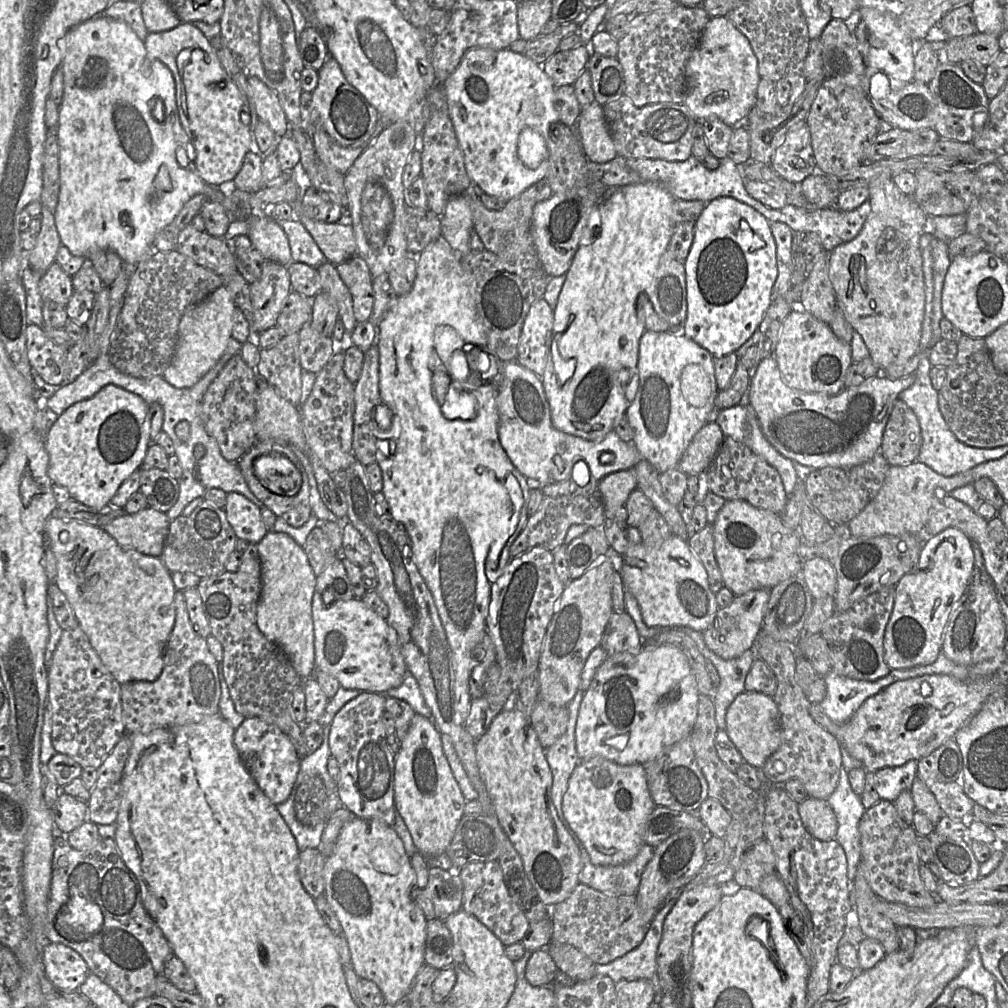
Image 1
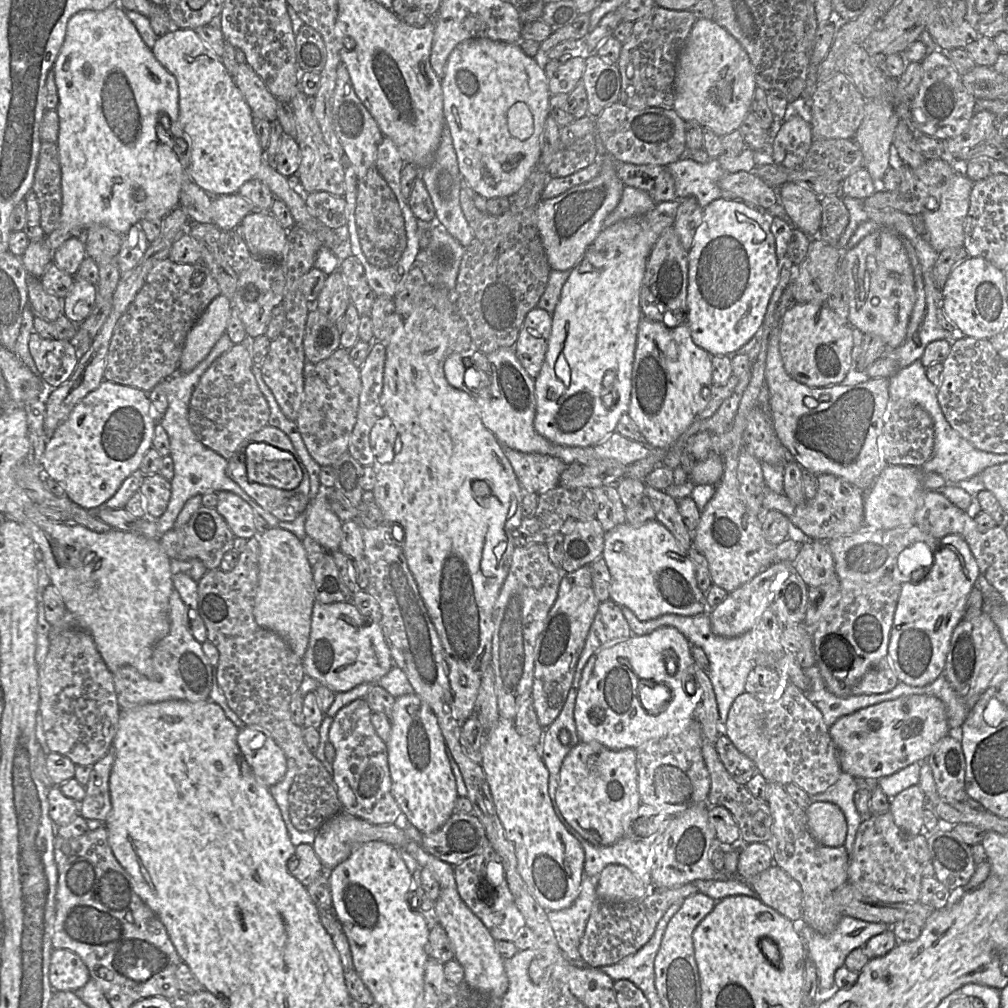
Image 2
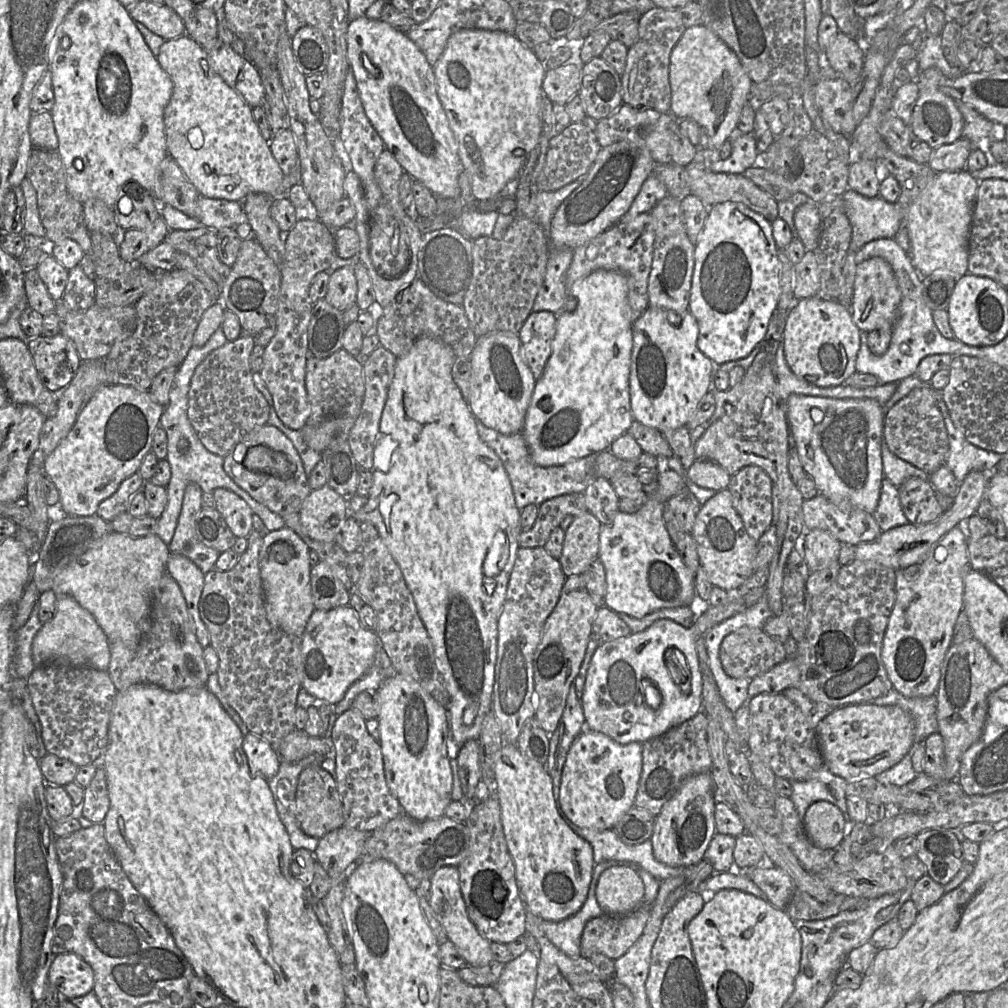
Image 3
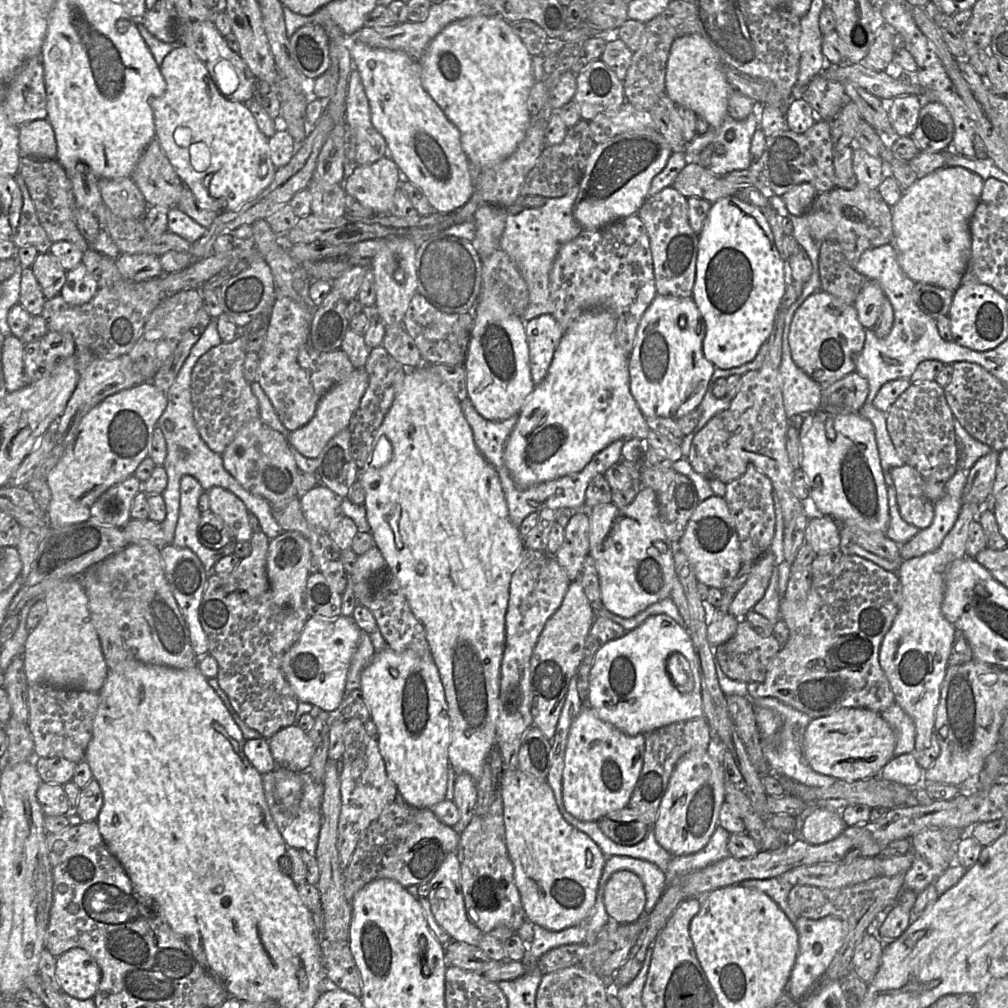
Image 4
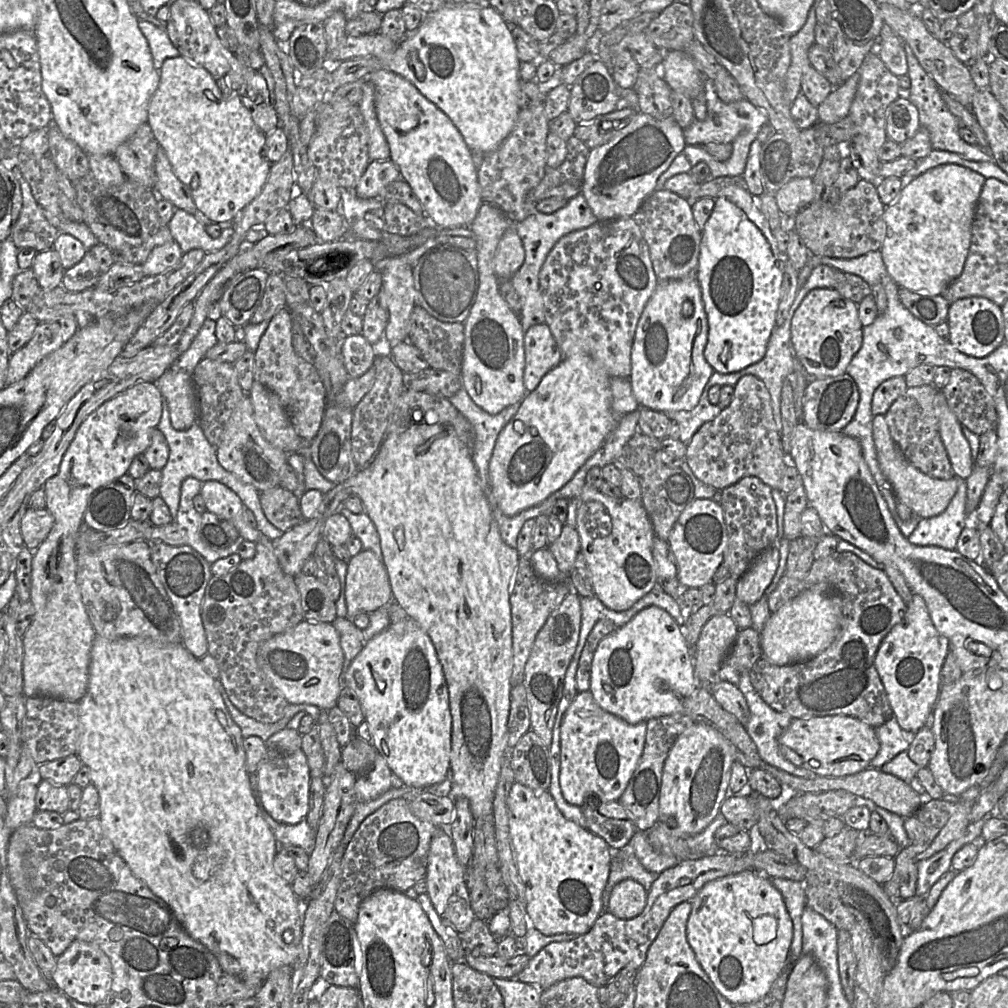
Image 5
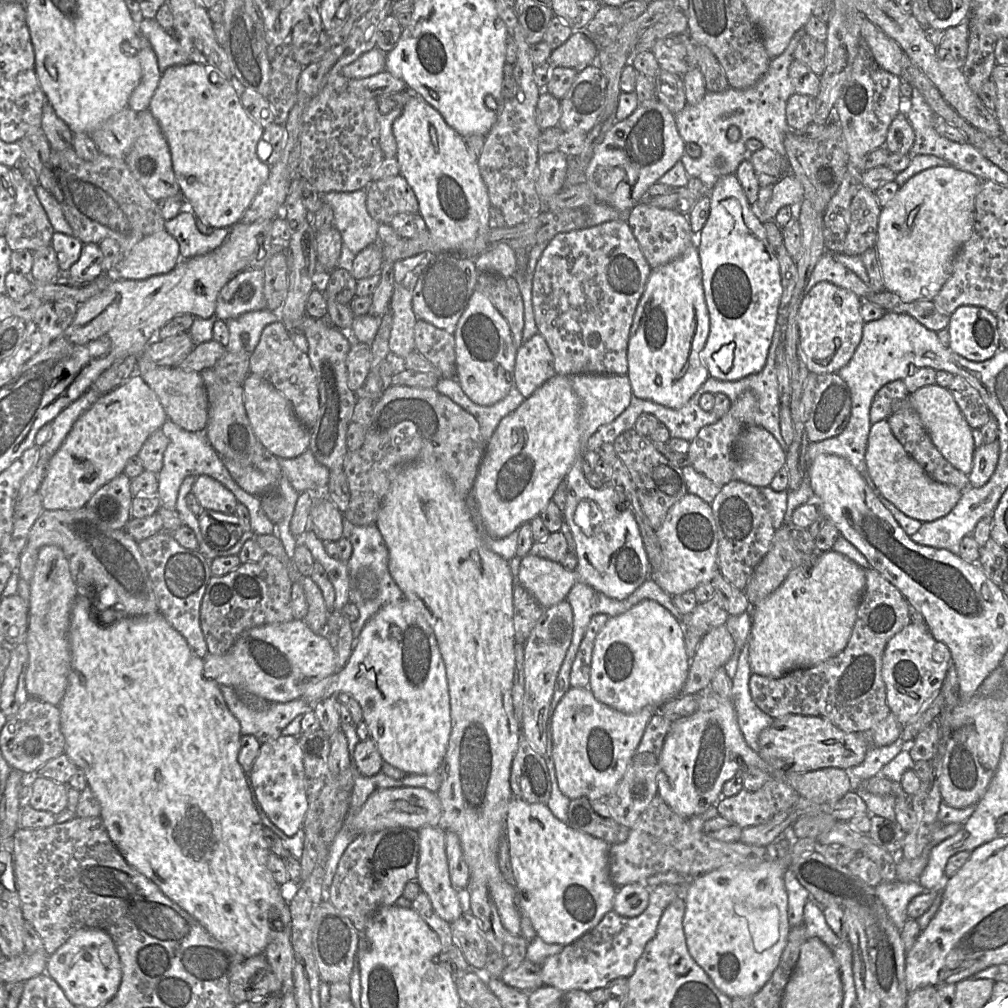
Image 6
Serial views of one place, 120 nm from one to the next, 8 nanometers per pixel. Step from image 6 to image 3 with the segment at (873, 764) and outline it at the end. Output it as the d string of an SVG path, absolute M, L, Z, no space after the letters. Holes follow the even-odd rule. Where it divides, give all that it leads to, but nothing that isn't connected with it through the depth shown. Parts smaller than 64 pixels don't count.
M893 688L886 695L871 700L876 705L896 705L908 712L914 721L914 744L920 744L933 733L938 732L938 698L936 694L927 697L909 698Z

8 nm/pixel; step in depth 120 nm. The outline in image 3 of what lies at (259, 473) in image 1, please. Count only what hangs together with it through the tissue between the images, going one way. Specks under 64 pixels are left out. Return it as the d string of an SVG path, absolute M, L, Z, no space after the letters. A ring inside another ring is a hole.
M264 445L248 449L245 467L250 471L271 474L283 480L289 479L295 470L294 465L283 452Z

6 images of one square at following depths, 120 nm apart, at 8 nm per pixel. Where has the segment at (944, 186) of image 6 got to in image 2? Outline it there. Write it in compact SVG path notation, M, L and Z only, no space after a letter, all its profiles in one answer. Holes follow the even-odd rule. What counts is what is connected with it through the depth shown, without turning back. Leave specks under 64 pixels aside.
M964 174L955 175L935 211L915 214L922 215L929 242L938 253L964 247L964 227L974 183Z

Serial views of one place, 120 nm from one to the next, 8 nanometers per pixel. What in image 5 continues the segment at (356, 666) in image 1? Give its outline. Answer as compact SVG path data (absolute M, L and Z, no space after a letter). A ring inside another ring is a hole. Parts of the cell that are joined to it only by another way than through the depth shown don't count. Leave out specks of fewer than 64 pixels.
M304 619L295 627L262 643L258 649L257 661L270 683L282 693L288 703L315 705L322 711L338 706L338 697L342 689L344 653L340 635L331 623Z

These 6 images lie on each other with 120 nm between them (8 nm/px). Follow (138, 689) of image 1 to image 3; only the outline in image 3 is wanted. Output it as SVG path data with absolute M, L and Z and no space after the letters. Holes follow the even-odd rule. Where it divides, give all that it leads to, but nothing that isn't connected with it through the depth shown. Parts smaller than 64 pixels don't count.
M165 573L155 589L144 632L136 649L127 648L122 642L110 642L109 676L117 691L123 691L134 684L153 684L165 690L177 692L189 688L206 687L209 672L204 660L204 648L195 634L195 624L190 616L184 596L177 582Z

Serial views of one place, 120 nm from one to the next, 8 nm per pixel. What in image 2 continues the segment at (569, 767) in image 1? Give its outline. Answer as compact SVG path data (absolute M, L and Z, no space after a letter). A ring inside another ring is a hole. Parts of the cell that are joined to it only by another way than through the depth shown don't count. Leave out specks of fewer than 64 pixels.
M572 689L569 693L567 704L562 715L544 732L542 752L552 772L550 798L558 818L565 826L569 824L562 815L556 801L557 793L561 785L561 776L568 758L582 744L582 736L576 722L576 707L579 697L579 689Z

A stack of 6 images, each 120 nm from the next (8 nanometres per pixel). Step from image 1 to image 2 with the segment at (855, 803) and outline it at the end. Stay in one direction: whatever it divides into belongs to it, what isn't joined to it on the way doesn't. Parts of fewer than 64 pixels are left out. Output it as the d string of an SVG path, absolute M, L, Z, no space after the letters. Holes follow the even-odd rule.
M842 771L838 780L825 792L809 797L809 803L816 801L828 801L837 805L842 810L847 822L847 835L844 846L848 855L848 865L858 827L864 818L864 816L862 816L857 810L854 803L854 794L856 791L857 779Z

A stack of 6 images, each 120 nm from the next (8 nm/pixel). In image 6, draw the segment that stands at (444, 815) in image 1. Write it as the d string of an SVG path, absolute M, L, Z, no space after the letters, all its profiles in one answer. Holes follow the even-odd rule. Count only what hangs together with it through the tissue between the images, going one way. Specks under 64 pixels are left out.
M404 597L383 606L364 625L346 665L309 687L301 699L311 705L338 692L349 693L360 705L363 721L384 762L406 774L438 772L451 734L451 708L444 660L432 628L418 607Z

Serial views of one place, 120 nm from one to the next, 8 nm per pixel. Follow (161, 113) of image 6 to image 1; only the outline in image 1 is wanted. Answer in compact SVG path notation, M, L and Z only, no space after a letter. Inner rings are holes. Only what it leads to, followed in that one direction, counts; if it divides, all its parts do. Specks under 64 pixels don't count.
M182 22L172 30L148 33L144 45L148 58L161 61L172 72L180 122L196 150L197 174L211 186L233 184L246 153L253 148L253 134L241 121L242 100L239 90L222 68L209 40L196 26ZM301 202L289 204L293 207L293 216L311 234L327 261L339 265L357 255L357 244L351 225L313 220L303 214Z

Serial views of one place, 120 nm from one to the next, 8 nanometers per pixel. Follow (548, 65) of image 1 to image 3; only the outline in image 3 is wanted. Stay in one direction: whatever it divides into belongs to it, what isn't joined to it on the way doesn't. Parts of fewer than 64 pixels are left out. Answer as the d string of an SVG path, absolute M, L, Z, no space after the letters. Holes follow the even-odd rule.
M566 63L546 71L542 90L553 103L565 105L579 93L581 85L581 69L573 63Z

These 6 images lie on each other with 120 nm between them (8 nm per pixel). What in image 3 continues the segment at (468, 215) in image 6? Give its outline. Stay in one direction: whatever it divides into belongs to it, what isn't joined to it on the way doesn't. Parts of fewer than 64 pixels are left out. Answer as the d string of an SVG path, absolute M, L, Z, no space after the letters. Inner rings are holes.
M365 15L351 20L347 30L347 57L354 72L365 113L398 162L414 180L424 184L436 197L460 197L459 176L463 166L458 144L450 128L445 110L437 92L433 66L421 49L406 33L381 19L369 19Z

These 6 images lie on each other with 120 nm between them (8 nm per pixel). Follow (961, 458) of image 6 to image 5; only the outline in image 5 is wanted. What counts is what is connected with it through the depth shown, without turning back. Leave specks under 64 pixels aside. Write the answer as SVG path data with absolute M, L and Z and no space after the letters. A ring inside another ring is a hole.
M942 391L935 397L935 408L939 419L939 431L955 477L966 480L974 469L970 445L962 432L962 425L949 409Z

